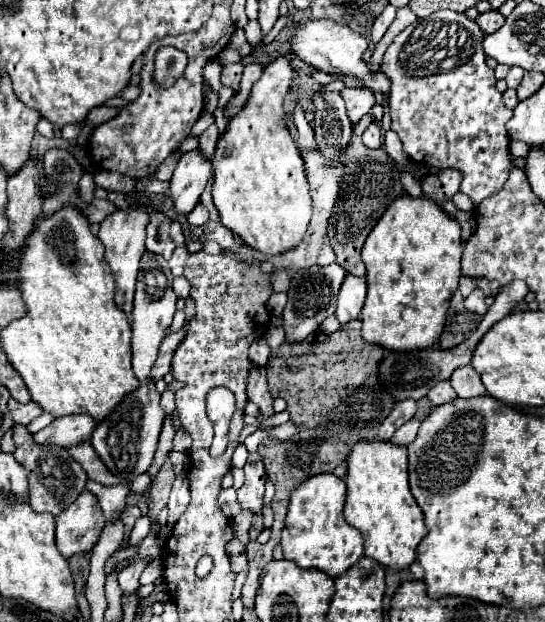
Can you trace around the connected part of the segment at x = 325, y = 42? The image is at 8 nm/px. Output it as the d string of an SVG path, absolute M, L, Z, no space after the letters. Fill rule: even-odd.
M325 19L299 23L299 27L291 39L291 51L305 63L311 63L313 67L317 67L325 73L355 77L363 83L365 89L387 95L391 91L391 81L387 79L387 75L383 75L381 71L371 71L369 65L363 61L363 51L367 49L367 45L369 45L369 41L363 35L359 35L357 31L353 31L349 27L341 27L341 25L337 25L333 21L325 21Z

